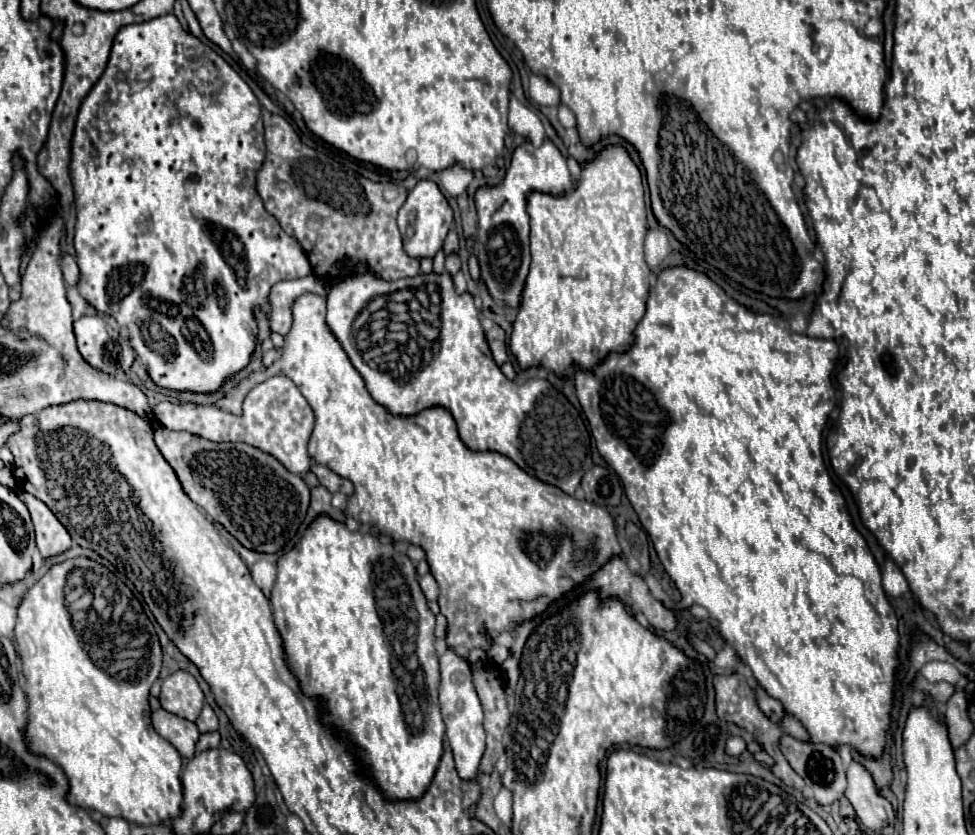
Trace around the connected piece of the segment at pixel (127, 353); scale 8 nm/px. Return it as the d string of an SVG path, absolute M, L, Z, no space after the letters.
M98 315L80 317L74 321L74 333L78 341L80 355L100 371L108 375L124 377L132 367L136 355L130 343L118 335L106 321Z

